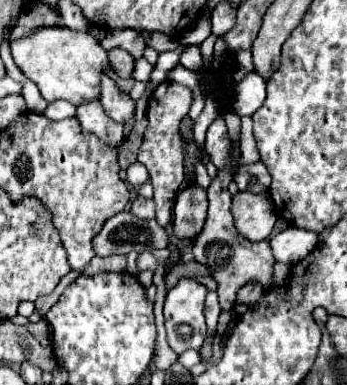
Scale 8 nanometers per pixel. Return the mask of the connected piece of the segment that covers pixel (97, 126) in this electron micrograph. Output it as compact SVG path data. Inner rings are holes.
M100 100L80 104L76 118L80 120L84 134L96 134L106 144L120 144L124 138L124 126L106 116Z

